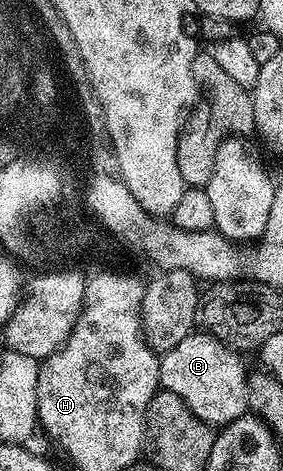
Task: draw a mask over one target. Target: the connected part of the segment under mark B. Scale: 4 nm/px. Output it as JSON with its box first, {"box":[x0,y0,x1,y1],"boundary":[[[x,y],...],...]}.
{"box":[159,331,248,427],"boundary":[[[193,331],[160,358],[159,377],[163,390],[182,397],[187,407],[204,423],[221,427],[247,414],[248,368],[235,348],[205,331]]]}

